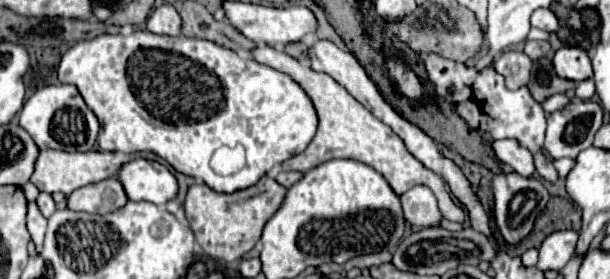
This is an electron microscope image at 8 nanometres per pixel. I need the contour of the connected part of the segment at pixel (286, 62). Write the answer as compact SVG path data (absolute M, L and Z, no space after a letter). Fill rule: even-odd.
M257 46L253 50L249 50L251 58L257 60L259 64L271 66L279 72L289 74L311 98L317 118L319 118L319 126L317 126L317 134L311 140L311 144L297 156L285 160L281 166L283 170L299 170L299 172L309 172L311 168L333 160L333 158L353 158L359 160L363 164L369 164L371 168L375 168L393 188L393 192L397 196L401 196L403 192L407 192L409 188L417 186L417 184L425 184L433 190L437 202L439 202L439 210L443 214L443 218L453 220L453 222L463 222L467 218L465 210L457 204L457 200L453 200L453 196L449 194L449 188L445 184L445 180L441 180L441 176L437 176L435 172L431 172L429 168L425 168L403 144L403 140L381 120L377 120L365 106L361 106L343 86L339 86L331 76L315 72L309 66L303 66L299 60L291 58L287 52L279 52L271 46Z

